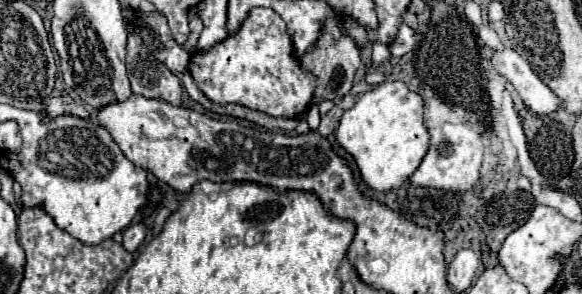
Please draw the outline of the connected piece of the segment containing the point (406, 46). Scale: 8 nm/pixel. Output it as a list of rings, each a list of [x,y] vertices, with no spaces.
[[[402,23],[396,39],[388,45],[388,47],[390,47],[390,53],[392,53],[394,57],[402,57],[404,53],[412,51],[412,49],[414,49],[414,43],[416,43],[414,35],[416,35],[416,33],[414,33],[406,23]]]

